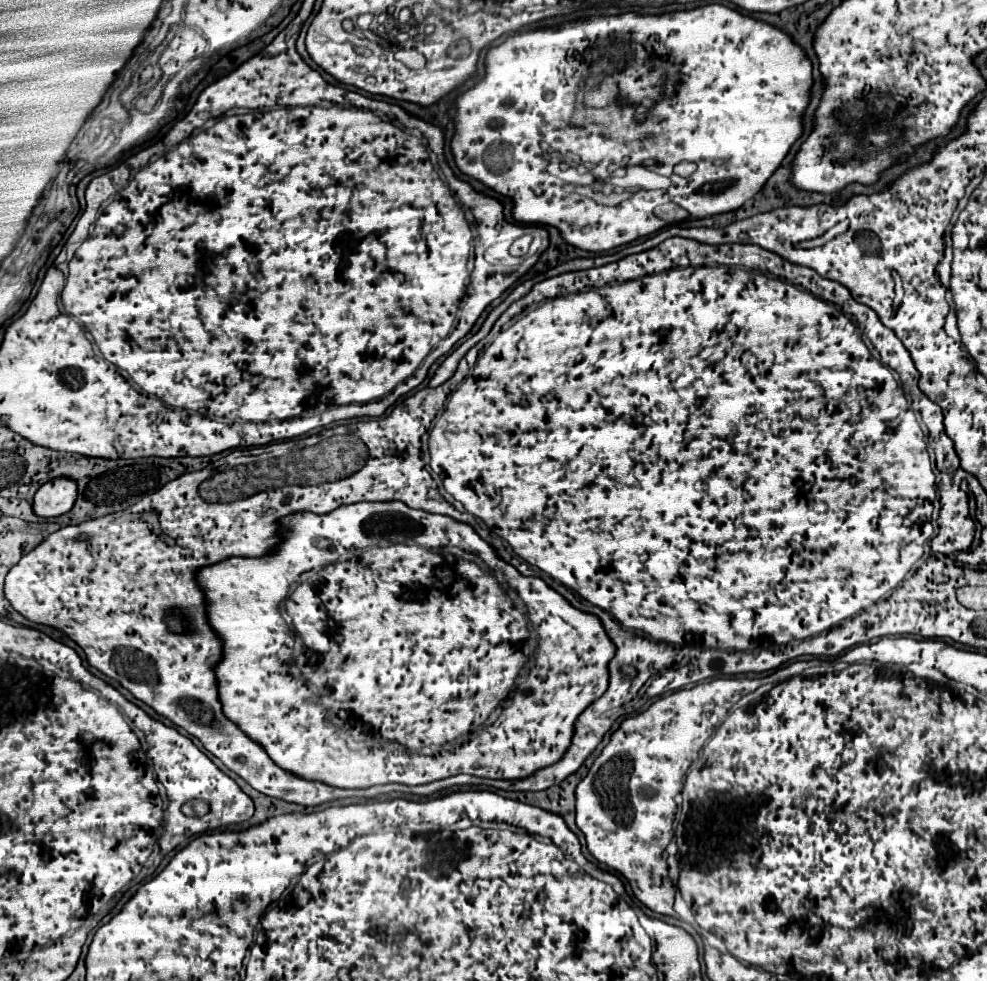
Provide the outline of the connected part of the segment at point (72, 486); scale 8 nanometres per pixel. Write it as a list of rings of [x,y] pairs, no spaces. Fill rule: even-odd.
[[[55,478],[45,482],[33,500],[33,510],[39,516],[61,516],[73,508],[77,500],[77,482],[71,478]]]

